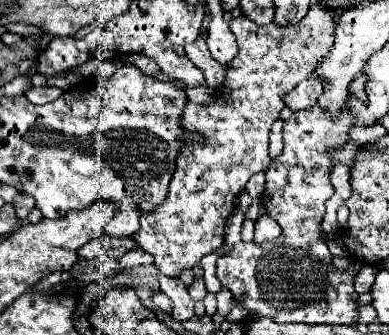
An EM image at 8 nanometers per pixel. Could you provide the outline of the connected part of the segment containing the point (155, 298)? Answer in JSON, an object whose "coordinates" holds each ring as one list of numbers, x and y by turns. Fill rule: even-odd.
{"coordinates":[[158,291,158,293,154,293,154,295,152,295,152,303,154,303,154,307,156,307,156,309,160,309,162,313,172,315,172,301,170,301,170,297,168,297,168,295,164,295,162,291]]}

